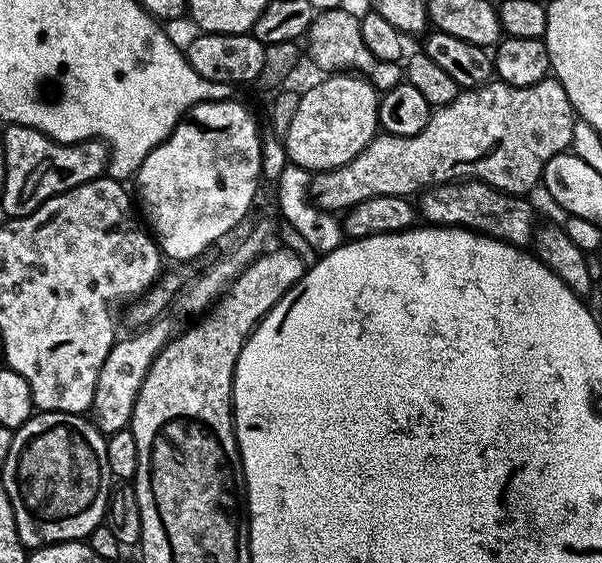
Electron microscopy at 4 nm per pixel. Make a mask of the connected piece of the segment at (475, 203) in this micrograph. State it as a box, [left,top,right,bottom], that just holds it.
[417,179,537,249]

